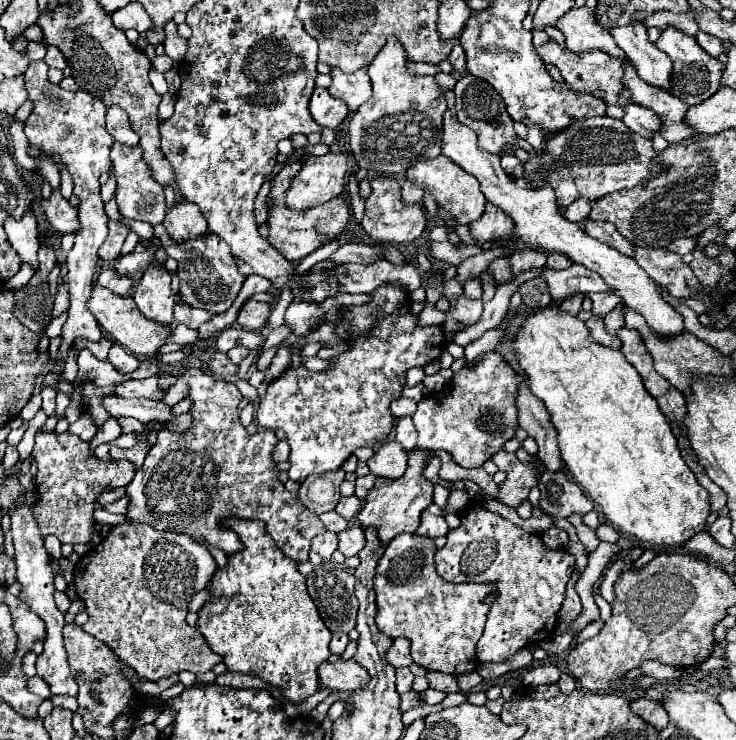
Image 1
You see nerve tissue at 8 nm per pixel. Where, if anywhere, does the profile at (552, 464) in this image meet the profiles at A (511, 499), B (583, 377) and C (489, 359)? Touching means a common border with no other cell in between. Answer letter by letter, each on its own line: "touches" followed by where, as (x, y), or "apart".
A: touches (540, 460)
B: touches (549, 416)
C: touches (516, 399)

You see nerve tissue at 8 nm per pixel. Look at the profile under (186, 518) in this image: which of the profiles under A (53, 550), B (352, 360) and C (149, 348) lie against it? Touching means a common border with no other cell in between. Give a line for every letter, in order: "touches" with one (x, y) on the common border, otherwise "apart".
A: apart
B: touches (267, 429)
C: apart

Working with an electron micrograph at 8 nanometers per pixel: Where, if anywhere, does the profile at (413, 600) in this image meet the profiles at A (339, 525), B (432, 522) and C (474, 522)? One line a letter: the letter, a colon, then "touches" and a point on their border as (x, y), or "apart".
A: apart
B: touches (424, 535)
C: touches (470, 581)

